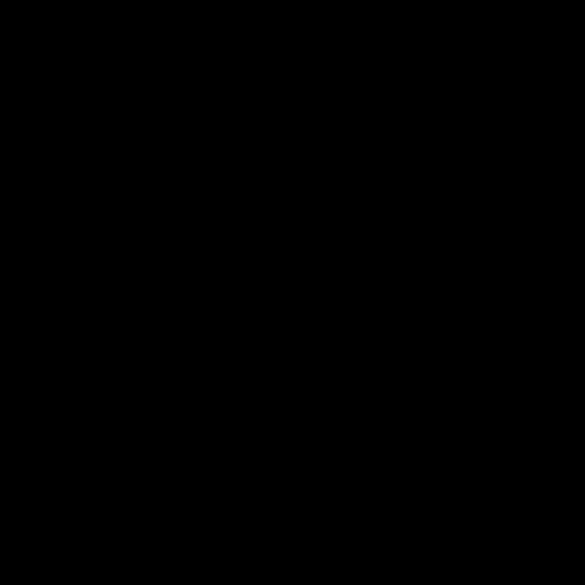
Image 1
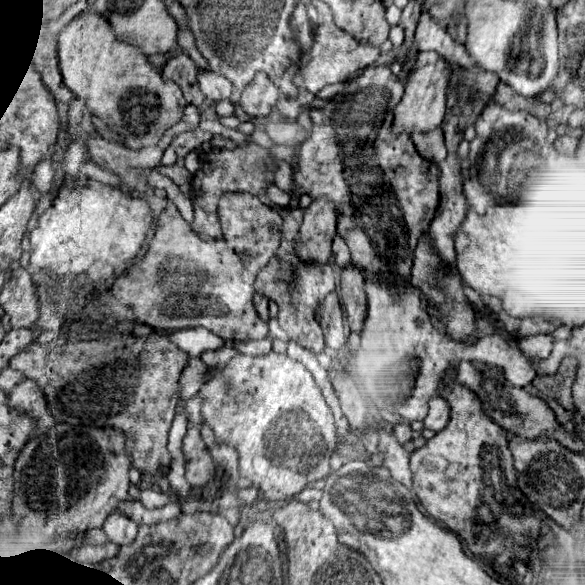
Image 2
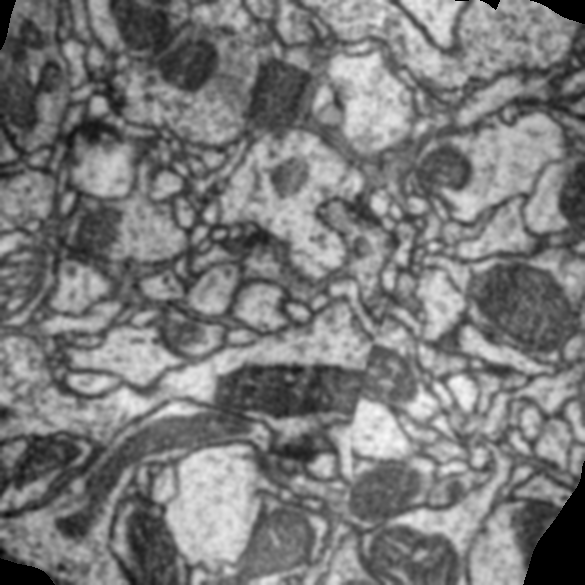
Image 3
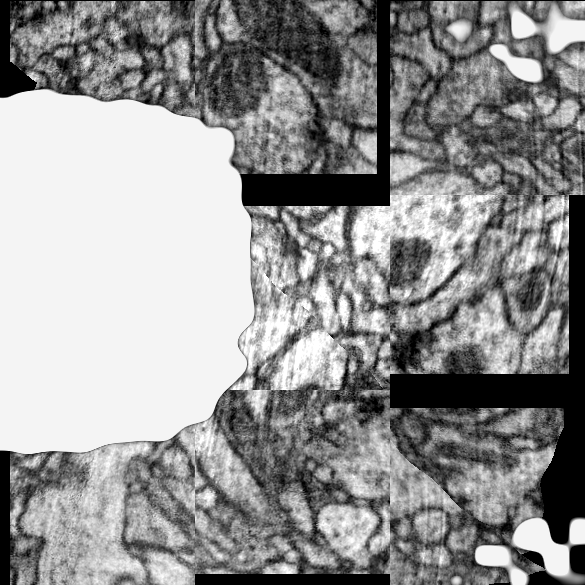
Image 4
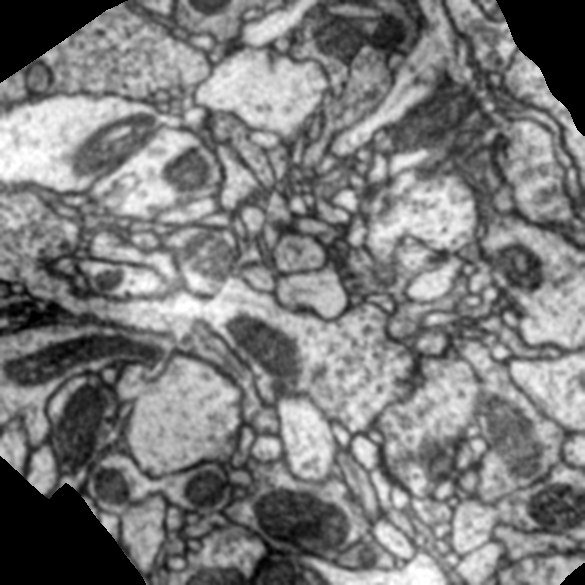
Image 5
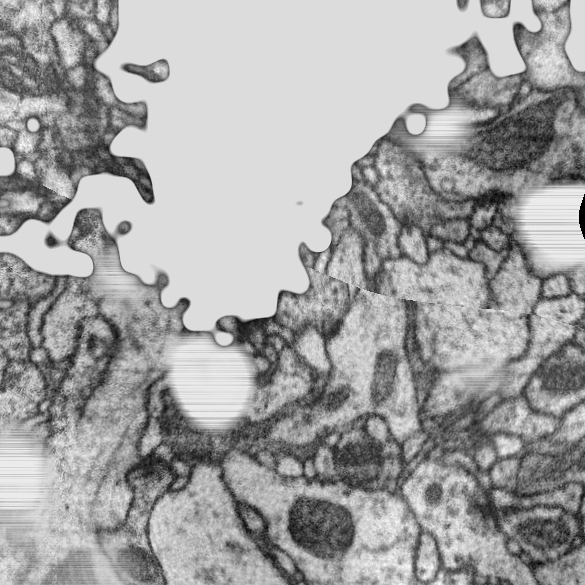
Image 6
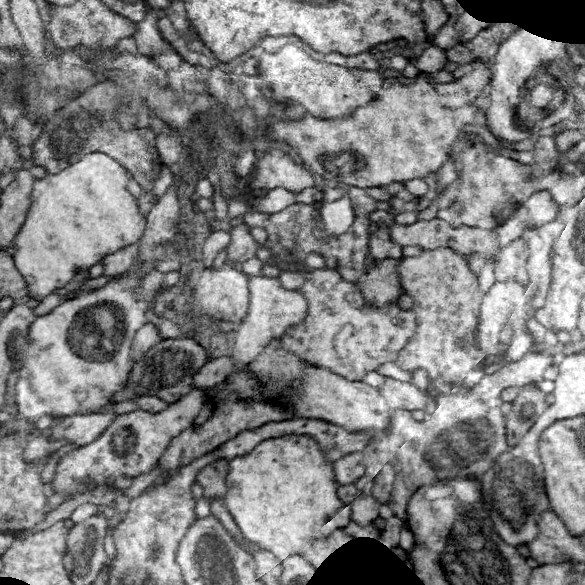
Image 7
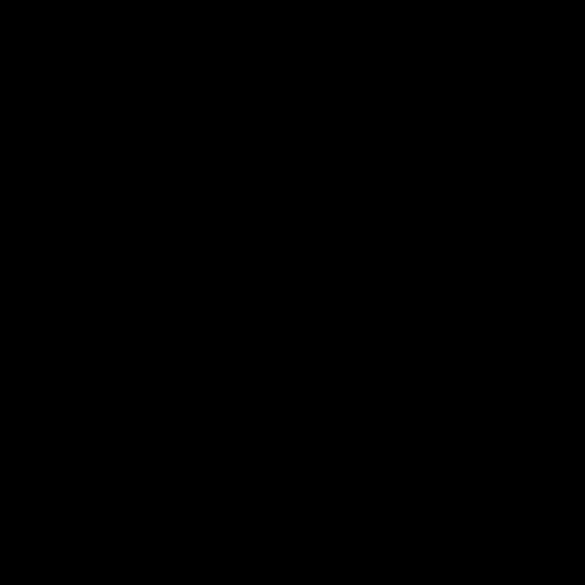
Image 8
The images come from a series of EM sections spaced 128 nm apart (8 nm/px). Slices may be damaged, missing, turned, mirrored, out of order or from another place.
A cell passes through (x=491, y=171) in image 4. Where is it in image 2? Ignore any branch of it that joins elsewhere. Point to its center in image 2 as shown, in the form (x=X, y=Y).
(x=431, y=146)

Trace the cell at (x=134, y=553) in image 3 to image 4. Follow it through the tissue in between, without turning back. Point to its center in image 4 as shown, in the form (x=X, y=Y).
(x=529, y=302)

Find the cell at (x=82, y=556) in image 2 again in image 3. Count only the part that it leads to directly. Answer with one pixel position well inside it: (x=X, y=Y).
(x=65, y=26)

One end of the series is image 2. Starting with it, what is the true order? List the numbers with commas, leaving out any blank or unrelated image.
2, 3, 5, 7, 6, 4

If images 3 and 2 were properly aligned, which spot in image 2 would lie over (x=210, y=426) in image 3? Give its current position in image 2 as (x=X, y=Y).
(x=435, y=271)

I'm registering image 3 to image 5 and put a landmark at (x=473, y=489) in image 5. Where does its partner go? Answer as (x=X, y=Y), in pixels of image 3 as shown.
(x=512, y=365)

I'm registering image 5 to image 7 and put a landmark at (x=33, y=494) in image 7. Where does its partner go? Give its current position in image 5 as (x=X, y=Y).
(x=10, y=253)

